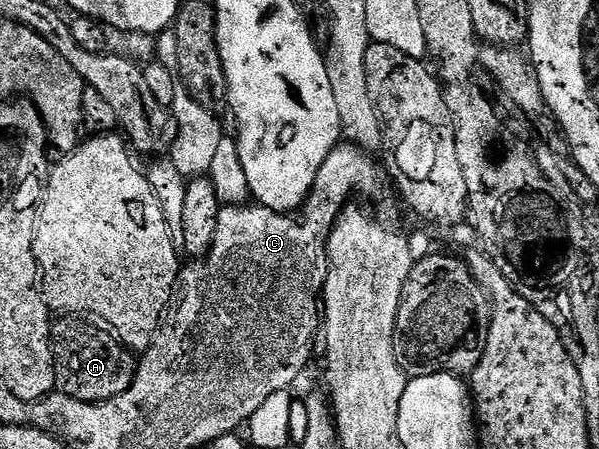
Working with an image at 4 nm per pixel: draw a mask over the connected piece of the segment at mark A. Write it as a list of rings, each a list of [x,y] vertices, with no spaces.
[[[59,317],[51,324],[51,352],[55,358],[55,381],[58,390],[82,403],[104,403],[115,395],[125,393],[135,376],[136,356],[102,326],[90,327],[89,324],[78,323],[75,319],[78,318]]]

